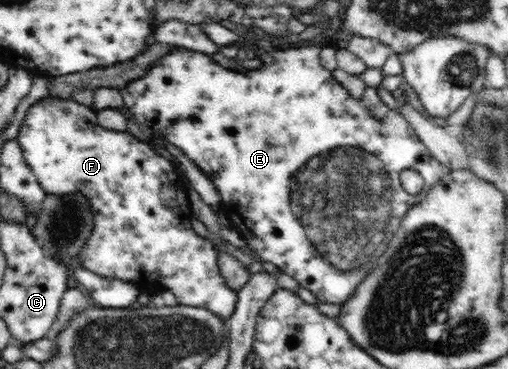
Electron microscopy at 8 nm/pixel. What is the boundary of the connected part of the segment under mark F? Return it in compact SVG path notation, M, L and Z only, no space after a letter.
M53 97L52 99L43 98L27 111L25 120L21 122L18 137L16 138L19 146L21 146L25 162L32 169L32 173L36 176L37 182L46 194L73 195L74 193L80 193L90 201L94 220L89 237L79 250L78 261L83 267L104 278L120 279L130 284L135 283L137 287L141 287L141 283L147 281L147 283L155 285L156 289L170 290L177 298L177 303L191 307L207 308L214 315L219 315L224 321L228 322L236 308L238 300L237 292L227 287L224 277L219 271L217 265L217 250L212 247L212 243L207 237L199 236L191 226L190 220L193 218L193 213L191 212L192 205L187 198L187 187L185 187L185 183L179 181L180 177L178 177L175 167L169 159L161 156L147 142L133 136L128 130L121 132L103 128L96 119L96 113L97 109L94 106L81 106L79 103L73 101L73 99L59 99L58 97Z

